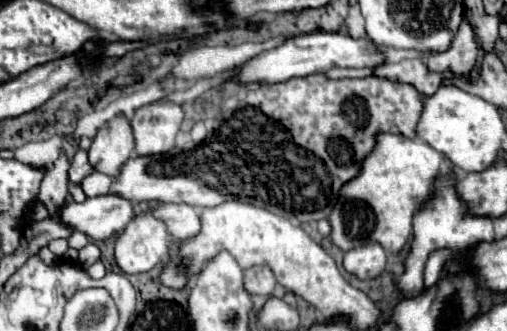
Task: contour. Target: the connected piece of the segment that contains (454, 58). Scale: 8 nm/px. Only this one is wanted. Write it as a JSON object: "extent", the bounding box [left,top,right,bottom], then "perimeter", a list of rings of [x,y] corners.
{"extent":[423,20,481,80],"perimeter":[[[463,20],[457,30],[457,38],[453,40],[453,46],[445,54],[431,54],[423,58],[423,62],[431,72],[451,72],[459,78],[469,80],[479,50],[481,46],[477,40],[475,26],[471,26],[469,20]]]}

